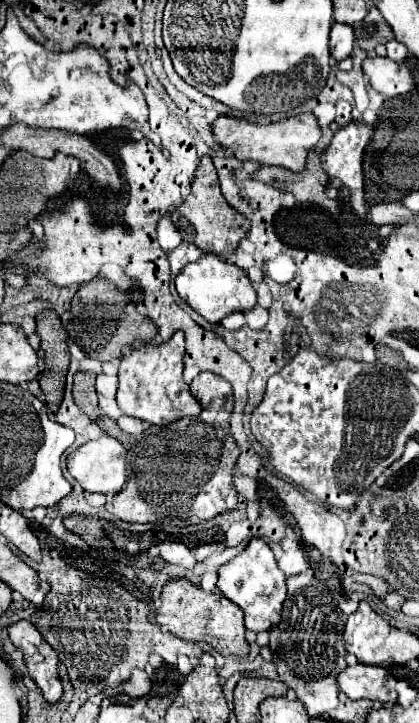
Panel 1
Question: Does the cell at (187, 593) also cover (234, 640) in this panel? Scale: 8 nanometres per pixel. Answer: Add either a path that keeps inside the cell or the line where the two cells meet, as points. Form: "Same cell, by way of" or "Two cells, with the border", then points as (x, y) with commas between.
Same cell, by way of (227, 618)

